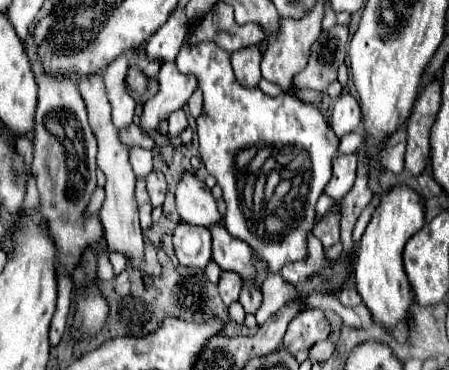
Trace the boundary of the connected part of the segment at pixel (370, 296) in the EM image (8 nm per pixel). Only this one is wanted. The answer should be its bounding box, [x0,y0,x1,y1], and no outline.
[355,183,425,329]

